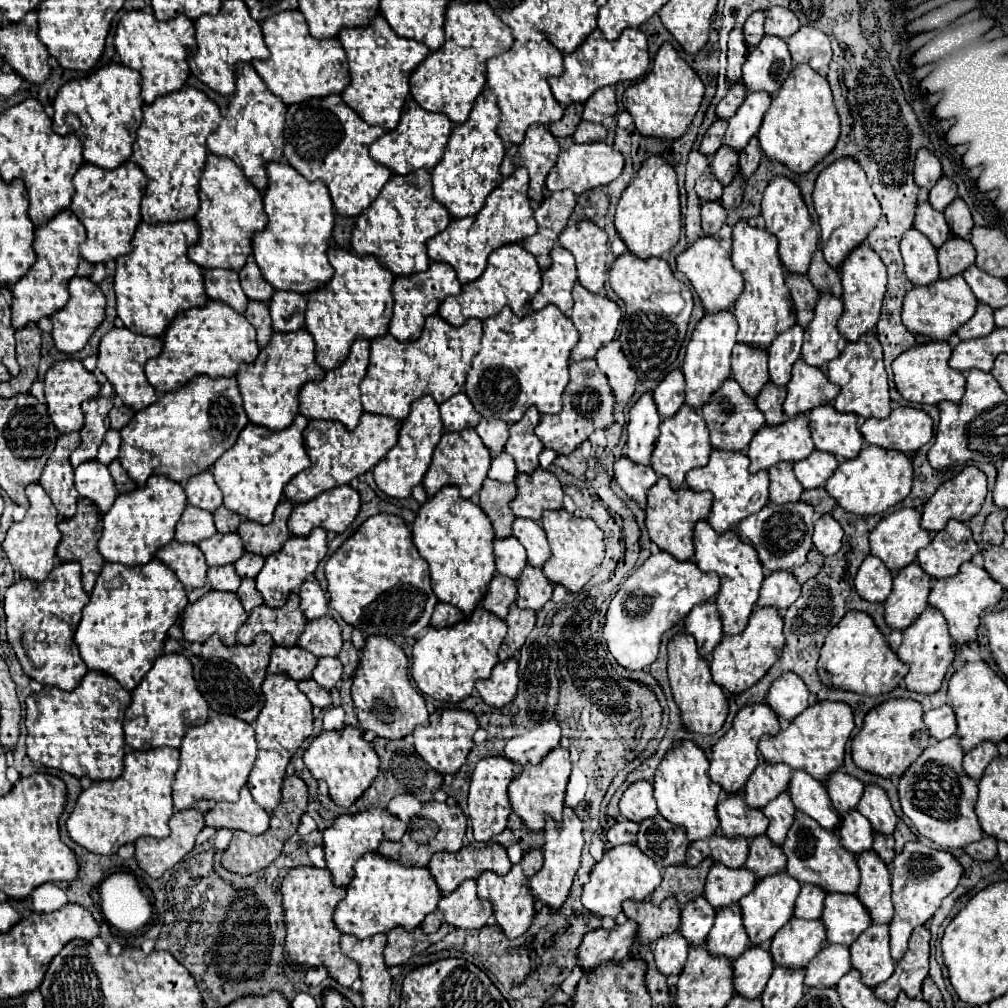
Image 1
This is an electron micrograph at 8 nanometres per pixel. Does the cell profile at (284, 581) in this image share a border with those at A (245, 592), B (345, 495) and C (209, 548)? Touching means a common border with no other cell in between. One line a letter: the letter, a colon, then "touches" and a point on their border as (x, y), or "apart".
A: touches (258, 590)
B: touches (310, 532)
C: apart

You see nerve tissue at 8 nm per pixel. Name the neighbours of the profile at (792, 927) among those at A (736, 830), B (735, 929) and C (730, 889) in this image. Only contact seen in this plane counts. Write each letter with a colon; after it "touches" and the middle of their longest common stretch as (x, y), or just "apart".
A: apart
B: apart
C: apart

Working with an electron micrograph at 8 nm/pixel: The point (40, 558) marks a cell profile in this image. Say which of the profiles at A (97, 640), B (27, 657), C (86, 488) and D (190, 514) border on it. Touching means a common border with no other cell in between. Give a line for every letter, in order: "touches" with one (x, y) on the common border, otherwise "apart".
A: apart
B: touches (34, 580)
C: apart
D: apart

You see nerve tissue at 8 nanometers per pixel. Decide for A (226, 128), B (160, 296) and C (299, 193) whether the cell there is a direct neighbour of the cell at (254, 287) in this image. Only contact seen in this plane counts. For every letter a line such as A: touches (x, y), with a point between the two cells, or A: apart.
A: apart
B: apart
C: touches (262, 274)

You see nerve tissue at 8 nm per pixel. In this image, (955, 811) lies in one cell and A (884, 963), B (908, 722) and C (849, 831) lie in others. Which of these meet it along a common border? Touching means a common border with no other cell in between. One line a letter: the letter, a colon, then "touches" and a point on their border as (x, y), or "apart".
A: apart
B: touches (914, 761)
C: apart

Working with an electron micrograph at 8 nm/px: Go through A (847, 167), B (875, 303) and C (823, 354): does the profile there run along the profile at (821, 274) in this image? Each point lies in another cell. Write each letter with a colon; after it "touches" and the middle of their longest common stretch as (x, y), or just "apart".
A: touches (826, 260)
B: touches (841, 283)
C: touches (831, 294)

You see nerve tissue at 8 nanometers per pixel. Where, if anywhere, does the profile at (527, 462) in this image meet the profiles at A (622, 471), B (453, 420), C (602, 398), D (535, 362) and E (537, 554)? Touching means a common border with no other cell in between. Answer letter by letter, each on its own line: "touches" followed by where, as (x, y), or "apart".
A: apart
B: apart
C: touches (536, 434)
D: touches (524, 414)
E: apart

